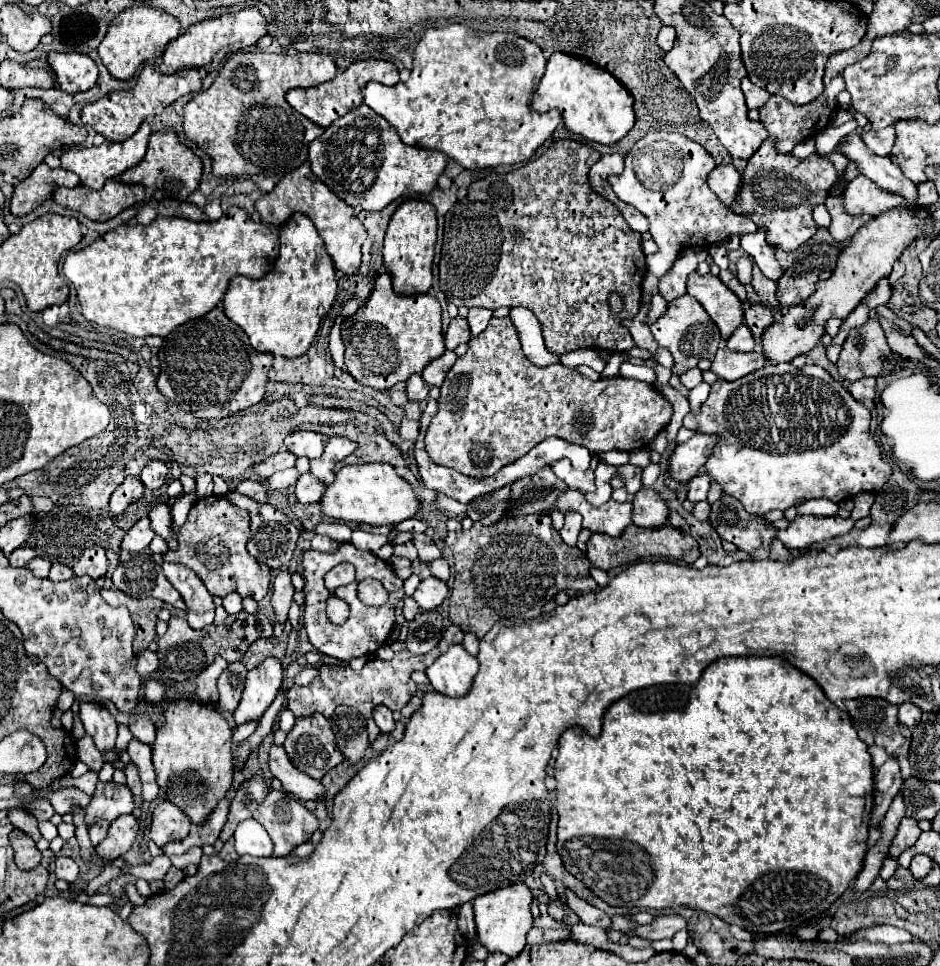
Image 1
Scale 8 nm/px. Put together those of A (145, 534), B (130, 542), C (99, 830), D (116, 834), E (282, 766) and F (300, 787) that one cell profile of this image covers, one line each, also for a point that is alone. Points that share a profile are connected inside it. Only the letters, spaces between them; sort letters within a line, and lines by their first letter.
A B
C
D
E F

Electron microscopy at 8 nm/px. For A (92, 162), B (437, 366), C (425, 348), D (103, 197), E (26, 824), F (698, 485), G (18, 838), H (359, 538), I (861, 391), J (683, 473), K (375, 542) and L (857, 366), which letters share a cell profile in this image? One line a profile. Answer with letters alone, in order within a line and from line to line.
A
B
C
D
E
F
G
H K
I
J
L

